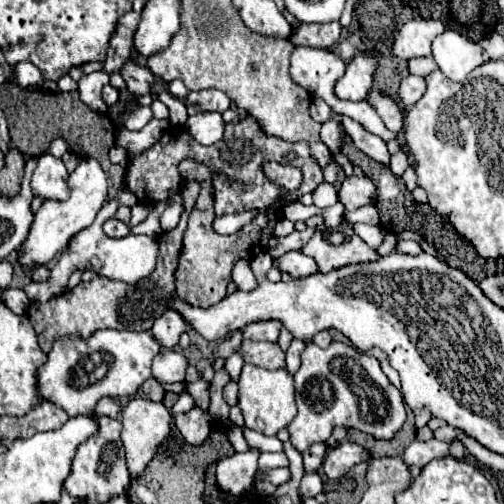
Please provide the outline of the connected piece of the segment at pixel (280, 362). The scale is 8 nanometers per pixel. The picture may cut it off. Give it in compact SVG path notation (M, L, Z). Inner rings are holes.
M242 340L238 352L242 354L242 360L246 364L262 366L268 370L284 368L284 352L274 342L254 342L254 340Z

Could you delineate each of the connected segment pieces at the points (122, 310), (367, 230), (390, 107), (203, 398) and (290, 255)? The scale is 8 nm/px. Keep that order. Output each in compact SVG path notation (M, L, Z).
M188 180L182 188L182 202L184 202L184 212L176 228L164 232L158 238L160 252L158 252L158 262L156 270L140 280L138 284L126 284L120 280L108 280L102 276L92 278L90 282L80 282L72 292L66 292L62 296L56 296L54 300L48 300L40 306L40 302L32 302L34 306L28 308L28 318L34 320L34 330L38 336L38 344L44 352L52 348L52 342L60 336L66 334L78 334L82 338L90 336L96 330L104 328L114 328L114 330L150 330L154 322L154 306L156 306L156 318L162 316L170 308L170 302L176 294L174 288L174 268L178 268L178 256L182 250L182 236L186 232L186 220L188 214L194 210L194 204L198 200L198 182Z
M350 224L354 230L356 230L356 234L368 244L368 246L372 246L372 248L378 248L382 242L384 242L384 230L380 228L380 226L368 226L368 224Z
M372 90L368 96L368 104L378 112L378 116L384 120L388 130L400 132L404 128L402 106L394 100L394 96L386 94L384 90Z
M198 380L198 382L194 382L194 384L186 382L184 386L186 386L188 394L194 398L196 406L202 408L202 410L206 410L206 408L208 408L208 384L206 384L204 380Z
M300 250L294 252L286 252L282 254L282 258L278 258L280 262L280 272L288 272L292 278L302 278L302 276L312 276L318 272L318 264L314 264L314 260L310 260L310 256L302 254Z

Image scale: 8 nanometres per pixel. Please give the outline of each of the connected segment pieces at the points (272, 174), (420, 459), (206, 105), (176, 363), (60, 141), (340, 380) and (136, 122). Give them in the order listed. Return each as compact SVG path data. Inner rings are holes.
M266 162L262 164L262 172L266 174L266 178L276 184L280 190L284 192L294 192L300 188L302 184L302 174L298 168L292 168L292 166L282 166L278 162Z
M430 438L426 442L414 440L410 446L406 446L406 450L402 452L402 462L406 466L426 466L430 460L434 458L442 458L448 456L448 444L440 442L436 438Z
M198 90L198 92L190 92L186 98L186 106L188 106L188 114L198 114L204 110L214 110L214 112L224 112L226 108L230 108L230 98L224 92L218 90Z
M162 350L152 362L152 376L160 382L184 382L188 358L180 350Z
M56 136L54 140L52 140L52 144L50 144L50 148L48 148L48 152L52 154L52 156L62 156L64 152L68 152L70 150L70 146L68 146L68 140L64 138L64 136Z
M332 342L328 348L308 344L302 352L302 366L294 374L298 414L290 422L290 442L298 452L306 452L316 442L326 442L334 426L358 428L378 440L392 438L406 420L404 398L386 378L374 356L358 352L354 346Z
M140 106L134 114L126 116L122 120L122 126L126 126L128 130L138 130L138 128L144 128L152 118L152 110L148 106Z

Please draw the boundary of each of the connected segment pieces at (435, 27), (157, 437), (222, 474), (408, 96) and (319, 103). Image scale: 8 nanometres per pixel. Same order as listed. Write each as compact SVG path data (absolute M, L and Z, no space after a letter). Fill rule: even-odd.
M416 18L416 20L404 22L396 30L392 54L404 60L414 56L430 56L430 44L442 32L444 32L444 24L440 20Z
M136 396L128 402L128 406L122 412L122 426L124 426L122 428L122 444L124 444L124 450L126 450L128 470L130 470L130 476L136 478L136 476L142 474L146 464L156 454L160 442L168 436L168 432L170 432L170 412L164 408L162 402L152 402L152 400Z
M250 448L246 454L234 454L226 460L220 460L216 466L218 486L234 496L240 496L246 488L252 486L254 472L258 468L258 450Z
M406 76L400 84L398 98L402 104L414 104L418 98L422 98L426 92L426 78L424 76Z
M312 100L312 104L310 104L310 116L316 122L324 122L324 120L332 118L334 114L332 114L332 108L324 100Z

